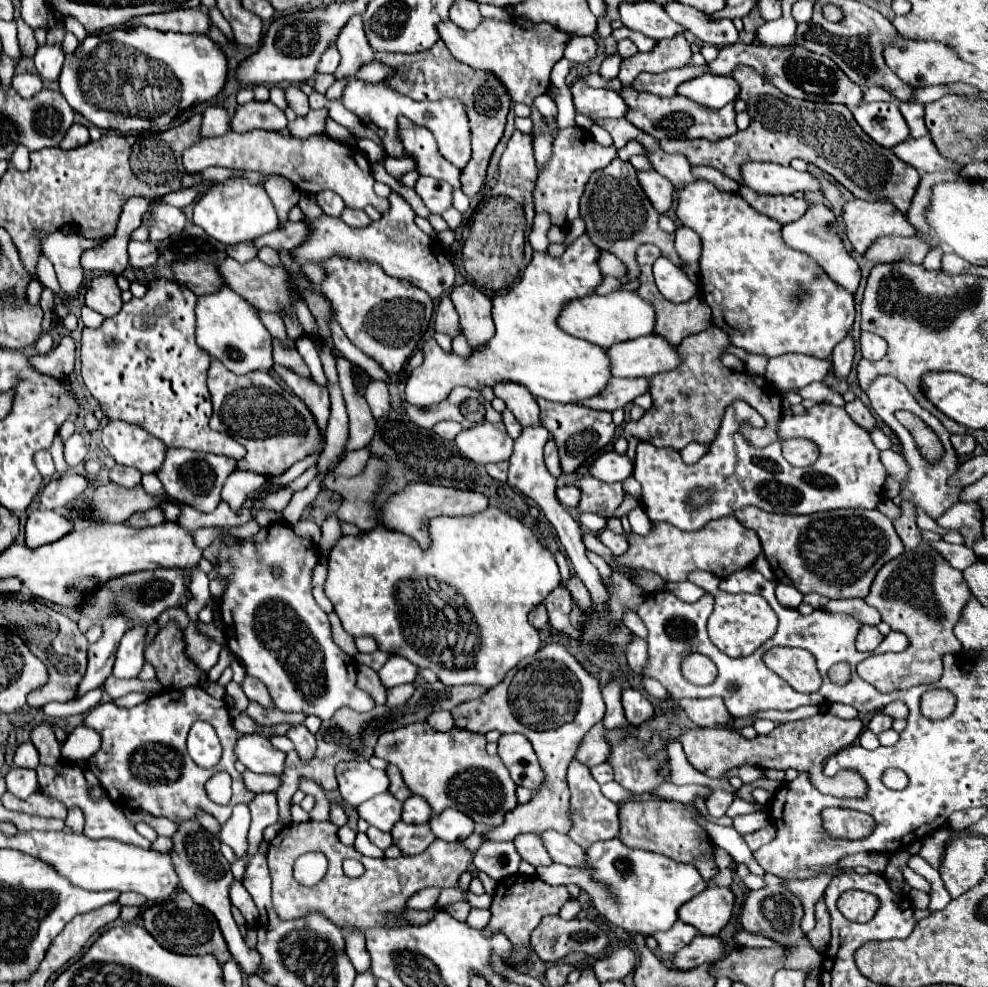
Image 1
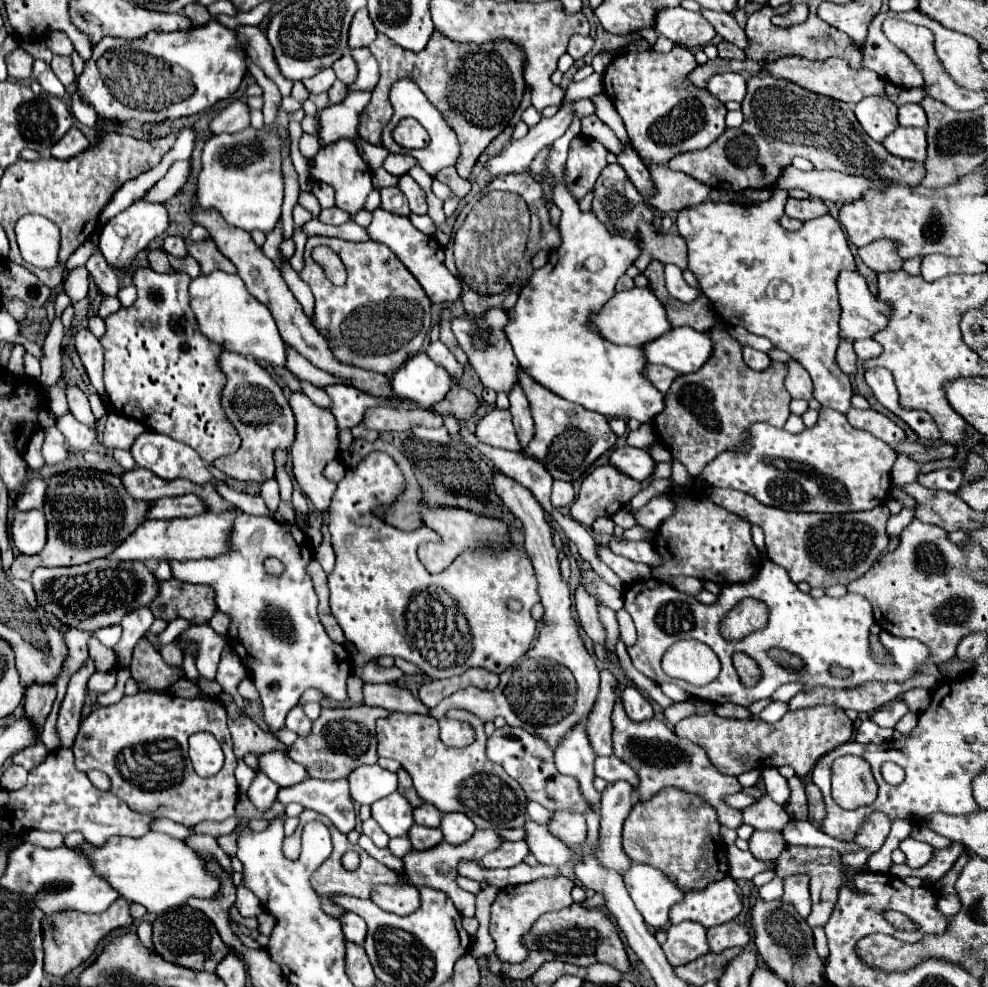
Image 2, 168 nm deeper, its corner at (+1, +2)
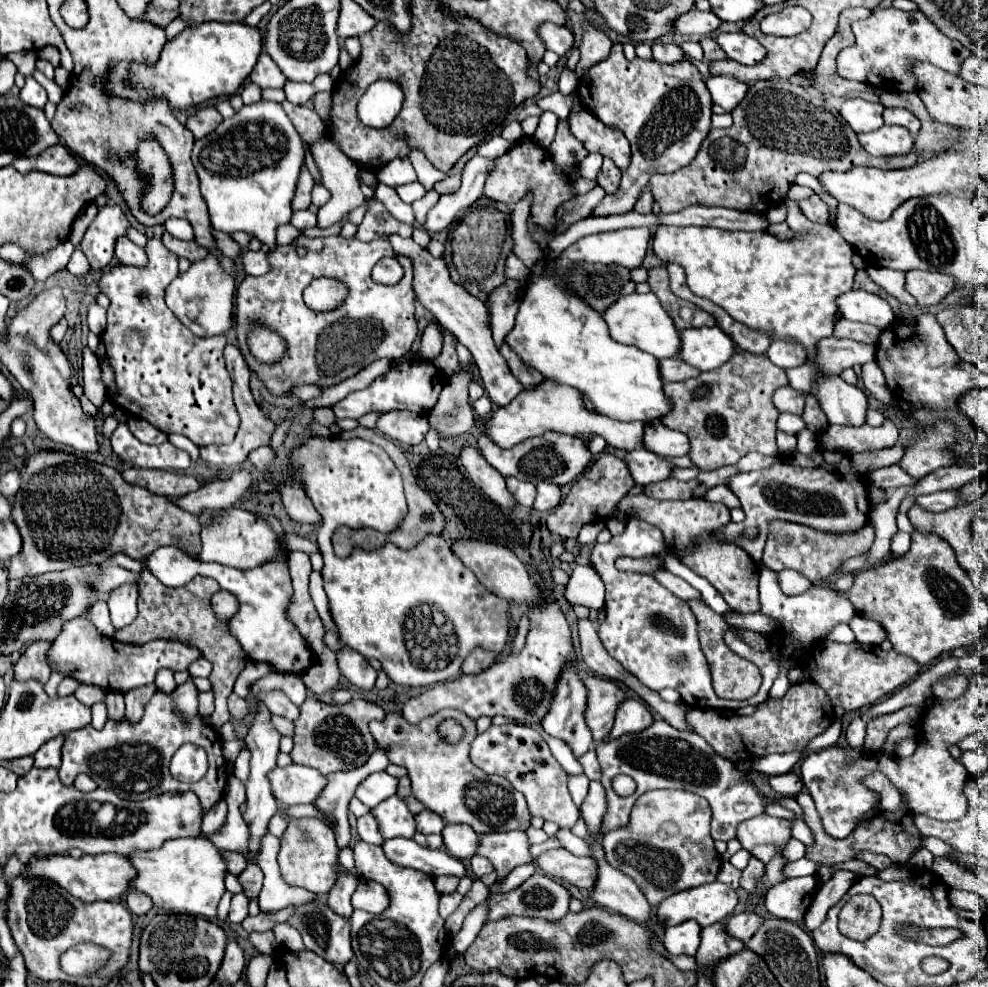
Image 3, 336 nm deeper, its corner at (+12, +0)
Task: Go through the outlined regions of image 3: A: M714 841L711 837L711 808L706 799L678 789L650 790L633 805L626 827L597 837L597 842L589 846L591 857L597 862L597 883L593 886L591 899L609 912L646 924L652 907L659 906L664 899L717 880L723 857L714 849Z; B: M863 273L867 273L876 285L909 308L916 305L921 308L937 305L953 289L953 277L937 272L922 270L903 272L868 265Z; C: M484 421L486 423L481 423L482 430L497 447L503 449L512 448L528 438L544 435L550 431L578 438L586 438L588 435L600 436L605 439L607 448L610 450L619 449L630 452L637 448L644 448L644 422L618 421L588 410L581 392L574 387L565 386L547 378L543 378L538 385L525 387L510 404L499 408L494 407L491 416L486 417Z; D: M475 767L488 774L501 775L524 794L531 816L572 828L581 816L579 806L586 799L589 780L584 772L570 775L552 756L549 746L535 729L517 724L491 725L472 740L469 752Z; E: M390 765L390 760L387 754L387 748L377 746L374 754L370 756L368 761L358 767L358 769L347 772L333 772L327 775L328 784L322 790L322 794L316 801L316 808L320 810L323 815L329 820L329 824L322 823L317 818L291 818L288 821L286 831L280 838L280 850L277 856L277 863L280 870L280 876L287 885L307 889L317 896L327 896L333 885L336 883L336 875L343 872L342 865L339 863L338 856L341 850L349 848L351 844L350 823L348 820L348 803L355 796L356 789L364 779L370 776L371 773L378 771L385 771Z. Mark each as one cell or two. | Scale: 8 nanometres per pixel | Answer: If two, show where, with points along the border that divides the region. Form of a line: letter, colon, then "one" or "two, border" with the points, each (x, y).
A: two, border (602, 837), (601, 848), (605, 860), (628, 876), (653, 906)
B: two, border (905, 272), (904, 288), (915, 299), (917, 304)
C: one
D: two, border (567, 774), (566, 783), (569, 795), (578, 806)
E: two, border (329, 822), (334, 837), (339, 851)

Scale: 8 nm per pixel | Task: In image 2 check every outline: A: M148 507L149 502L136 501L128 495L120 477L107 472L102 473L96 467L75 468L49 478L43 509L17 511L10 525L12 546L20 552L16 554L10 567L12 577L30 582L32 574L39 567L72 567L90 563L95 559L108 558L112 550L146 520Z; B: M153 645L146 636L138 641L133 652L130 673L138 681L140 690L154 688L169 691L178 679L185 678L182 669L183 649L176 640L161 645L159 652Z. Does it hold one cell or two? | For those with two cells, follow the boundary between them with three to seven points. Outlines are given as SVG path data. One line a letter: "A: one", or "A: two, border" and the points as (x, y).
A: two, border (42, 509), (47, 525), (46, 542), (43, 548), (35, 554), (20, 554)
B: two, border (158, 652), (167, 663), (181, 667)

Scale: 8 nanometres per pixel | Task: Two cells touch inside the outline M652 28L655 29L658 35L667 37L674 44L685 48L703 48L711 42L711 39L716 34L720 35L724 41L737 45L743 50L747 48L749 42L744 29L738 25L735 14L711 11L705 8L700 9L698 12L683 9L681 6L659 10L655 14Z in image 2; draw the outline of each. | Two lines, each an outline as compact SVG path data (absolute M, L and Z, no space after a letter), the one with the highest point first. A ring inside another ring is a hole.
M681 6L659 10L655 14L653 29L676 45L685 48L703 48L716 36L715 30L699 12Z
M700 9L699 15L707 20L715 33L720 35L724 41L737 45L745 50L748 46L748 36L743 28L738 25L735 14L711 11L710 9Z

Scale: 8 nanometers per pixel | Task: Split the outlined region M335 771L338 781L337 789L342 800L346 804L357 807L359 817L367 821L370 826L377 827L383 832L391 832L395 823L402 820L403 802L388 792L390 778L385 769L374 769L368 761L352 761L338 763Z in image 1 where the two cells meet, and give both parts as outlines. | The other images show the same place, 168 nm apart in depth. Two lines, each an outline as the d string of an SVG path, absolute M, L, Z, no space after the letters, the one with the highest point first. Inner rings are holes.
M368 761L341 762L336 769L338 790L346 804L358 805L388 792L390 778L385 769L374 769Z
M389 792L376 795L358 805L357 813L361 819L380 831L391 832L395 823L402 820L403 802Z

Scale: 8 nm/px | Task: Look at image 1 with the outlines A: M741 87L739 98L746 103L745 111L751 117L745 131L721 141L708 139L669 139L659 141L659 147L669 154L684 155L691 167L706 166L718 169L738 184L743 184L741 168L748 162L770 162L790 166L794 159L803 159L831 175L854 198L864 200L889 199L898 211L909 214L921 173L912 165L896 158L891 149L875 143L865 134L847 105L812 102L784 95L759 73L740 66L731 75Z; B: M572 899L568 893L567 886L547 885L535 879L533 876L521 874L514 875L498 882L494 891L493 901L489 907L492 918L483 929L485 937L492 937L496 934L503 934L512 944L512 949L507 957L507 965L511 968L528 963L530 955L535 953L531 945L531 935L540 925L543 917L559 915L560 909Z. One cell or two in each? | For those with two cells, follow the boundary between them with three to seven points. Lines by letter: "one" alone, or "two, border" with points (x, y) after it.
A: one
B: one

